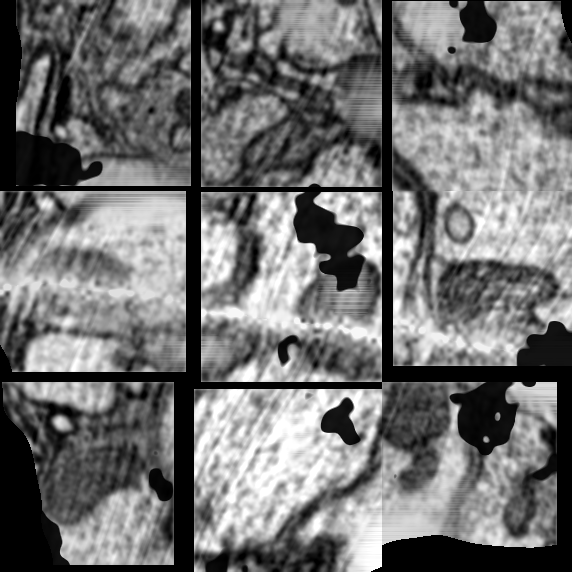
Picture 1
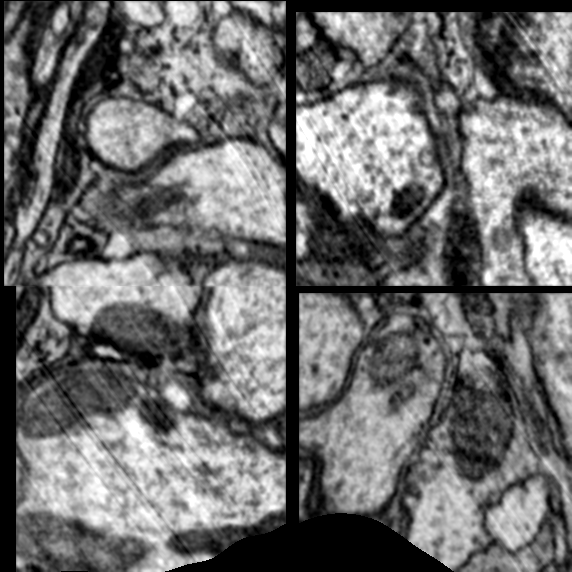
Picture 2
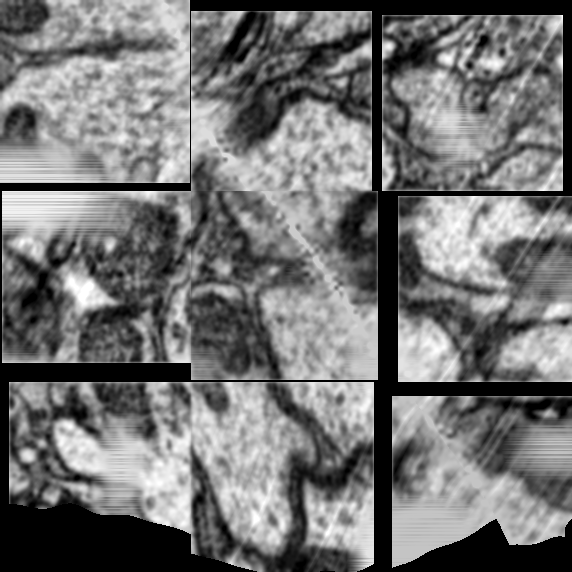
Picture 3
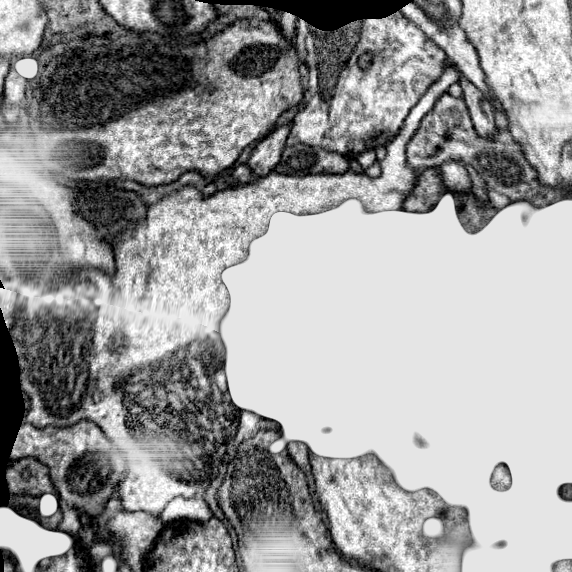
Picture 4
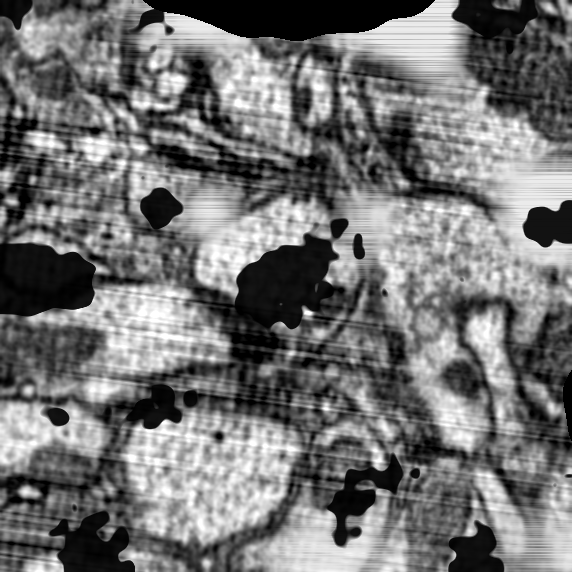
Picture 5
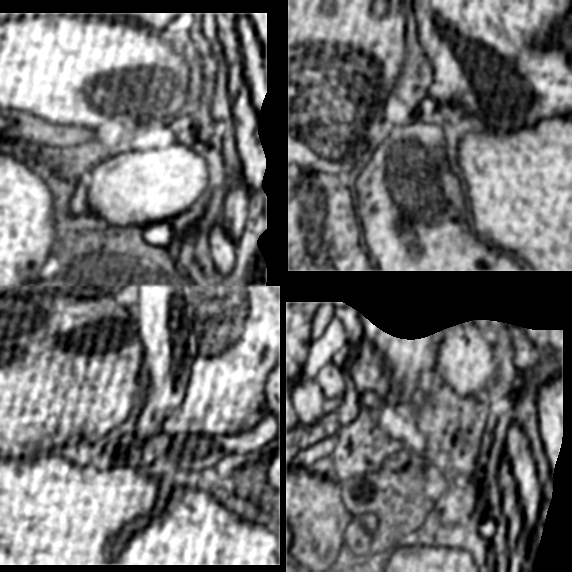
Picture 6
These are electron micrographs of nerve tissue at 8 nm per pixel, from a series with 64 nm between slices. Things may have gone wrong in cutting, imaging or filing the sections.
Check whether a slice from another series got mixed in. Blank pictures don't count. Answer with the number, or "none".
none

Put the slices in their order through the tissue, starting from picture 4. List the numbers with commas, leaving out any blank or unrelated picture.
4, 1, 6, 3, 5, 2

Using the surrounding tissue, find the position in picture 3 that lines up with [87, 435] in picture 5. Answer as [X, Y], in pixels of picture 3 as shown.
[487, 343]

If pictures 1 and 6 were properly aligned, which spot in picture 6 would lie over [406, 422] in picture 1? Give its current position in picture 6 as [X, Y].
[430, 209]

